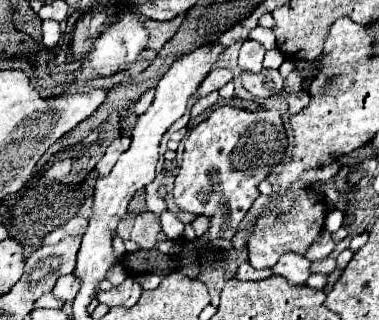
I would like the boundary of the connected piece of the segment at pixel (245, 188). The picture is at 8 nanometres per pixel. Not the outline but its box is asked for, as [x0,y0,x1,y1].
[175,107,287,249]

